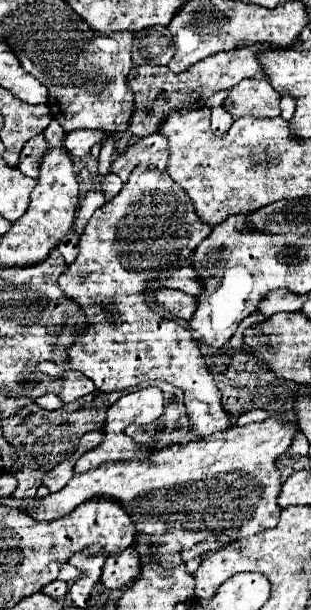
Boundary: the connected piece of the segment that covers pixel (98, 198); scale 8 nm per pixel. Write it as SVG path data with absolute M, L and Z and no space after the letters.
M99 187L87 191L85 197L83 197L83 201L81 201L81 207L79 207L79 211L77 211L77 219L75 219L73 231L81 235L81 233L83 233L83 227L87 225L89 217L93 215L93 211L99 209L103 203L105 203L105 193L103 193Z

